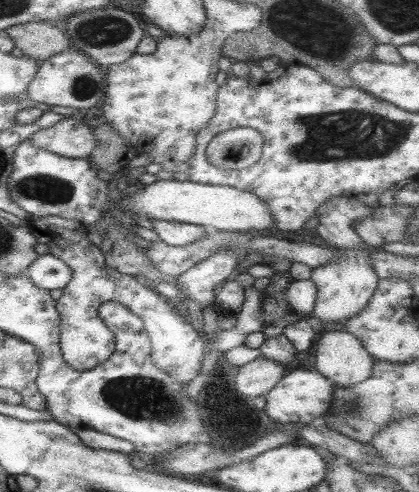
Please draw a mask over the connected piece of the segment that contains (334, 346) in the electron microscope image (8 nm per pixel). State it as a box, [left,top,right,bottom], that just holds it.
[313,331,375,386]

